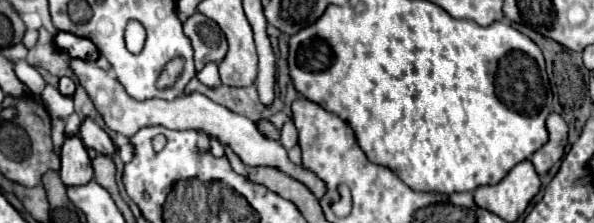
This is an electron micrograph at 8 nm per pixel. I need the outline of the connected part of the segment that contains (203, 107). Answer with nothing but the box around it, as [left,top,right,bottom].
[67,57,325,199]

